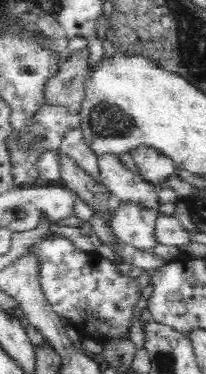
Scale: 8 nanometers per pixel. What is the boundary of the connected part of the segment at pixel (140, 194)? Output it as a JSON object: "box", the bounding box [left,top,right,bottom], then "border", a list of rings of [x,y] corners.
{"box":[98,152,158,209],"border":[[[110,152],[98,157],[101,183],[120,201],[139,201],[139,204],[158,209],[158,195],[142,177],[134,176],[117,155]]]}

